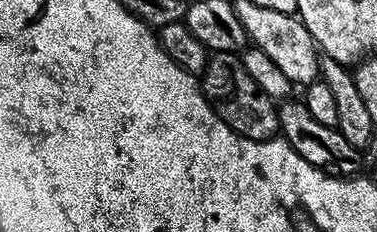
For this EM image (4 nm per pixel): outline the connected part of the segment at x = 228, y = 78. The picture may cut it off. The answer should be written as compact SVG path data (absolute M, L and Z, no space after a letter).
M226 50L215 51L209 57L202 75L202 89L216 115L234 132L255 142L269 142L280 132L277 103L246 72L241 55Z

